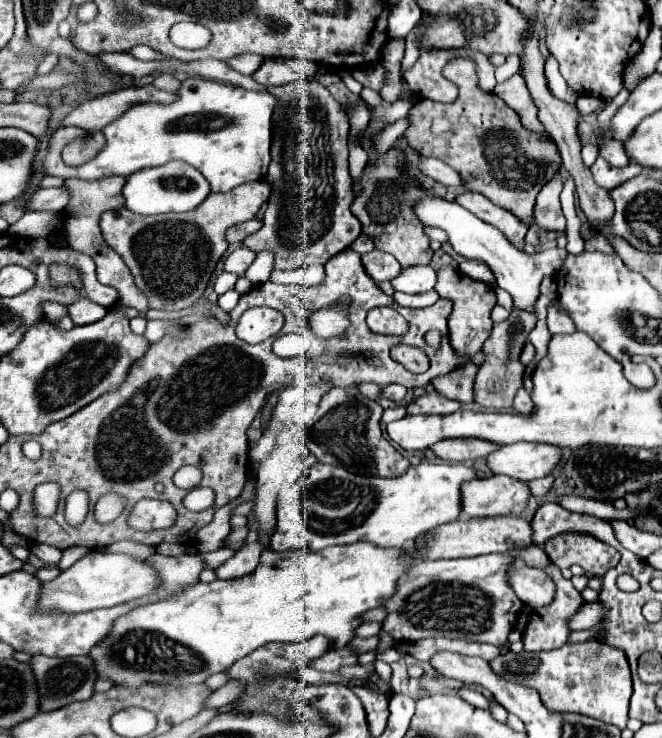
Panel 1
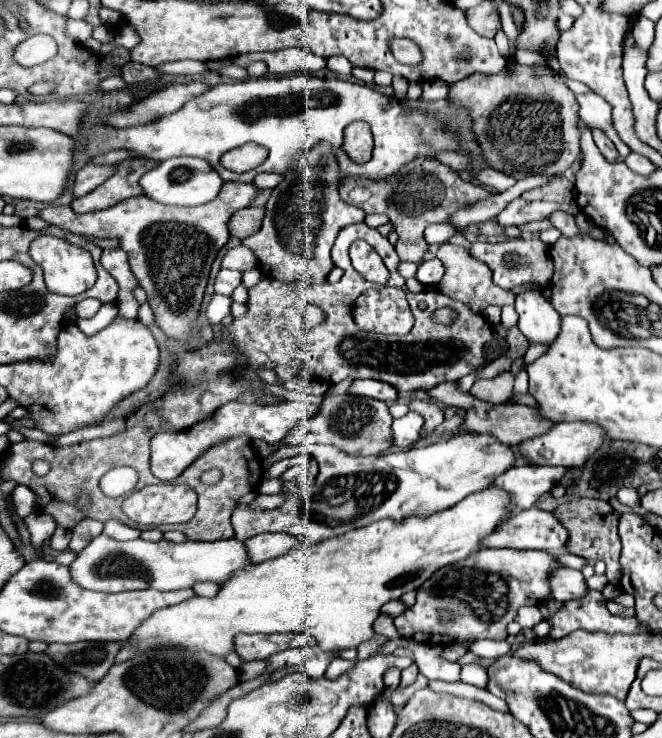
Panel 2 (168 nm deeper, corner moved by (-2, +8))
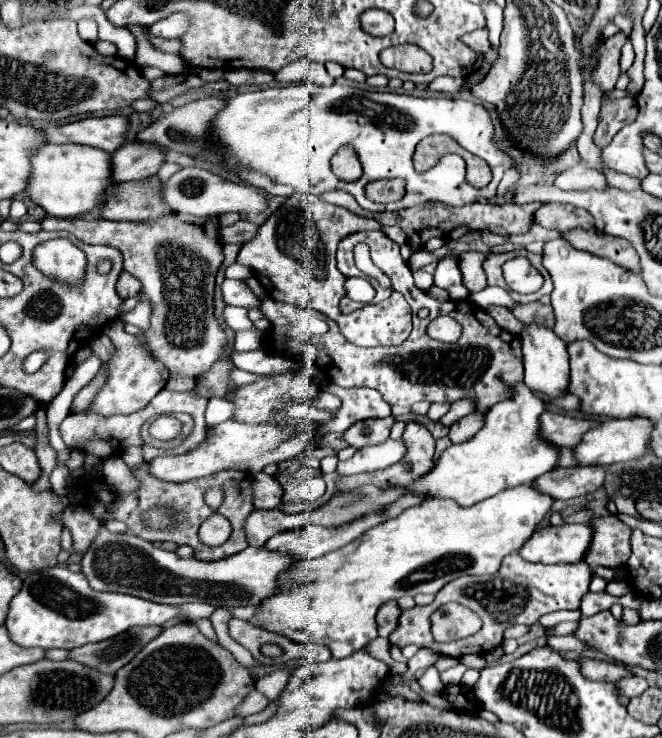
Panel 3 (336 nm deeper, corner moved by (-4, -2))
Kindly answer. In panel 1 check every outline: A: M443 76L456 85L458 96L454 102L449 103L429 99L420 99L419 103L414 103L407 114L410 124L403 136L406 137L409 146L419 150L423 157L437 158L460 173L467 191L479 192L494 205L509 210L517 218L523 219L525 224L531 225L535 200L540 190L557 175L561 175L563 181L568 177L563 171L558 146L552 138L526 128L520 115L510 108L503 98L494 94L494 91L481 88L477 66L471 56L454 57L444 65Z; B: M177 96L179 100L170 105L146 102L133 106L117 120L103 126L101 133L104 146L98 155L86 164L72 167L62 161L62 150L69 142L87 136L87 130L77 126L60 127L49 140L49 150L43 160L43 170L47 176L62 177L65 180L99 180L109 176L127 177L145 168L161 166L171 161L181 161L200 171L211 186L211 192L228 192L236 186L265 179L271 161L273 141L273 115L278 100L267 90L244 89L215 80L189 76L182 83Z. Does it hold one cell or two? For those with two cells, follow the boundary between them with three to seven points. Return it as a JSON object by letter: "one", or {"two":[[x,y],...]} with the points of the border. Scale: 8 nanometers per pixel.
{"A":"one","B":"one"}

